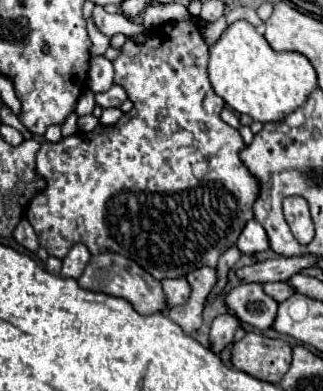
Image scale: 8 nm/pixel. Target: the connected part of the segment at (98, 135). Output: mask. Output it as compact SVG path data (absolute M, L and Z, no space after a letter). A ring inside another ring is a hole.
M189 16L187 20L165 22L159 28L159 36L161 38L155 38L155 32L149 32L143 42L135 42L133 38L127 38L127 42L121 48L121 54L113 60L115 84L123 86L129 100L133 102L133 108L129 112L125 112L119 118L117 124L113 124L113 126L99 124L93 132L79 132L79 134L73 134L73 136L63 138L59 142L43 142L39 152L37 152L35 174L45 180L45 188L39 190L33 196L33 200L29 202L27 220L33 226L33 230L39 238L39 244L55 258L65 258L67 252L71 250L71 246L81 242L89 248L91 254L101 254L105 250L111 250L111 252L117 252L121 256L127 256L127 258L135 260L141 268L145 268L157 280L181 278L181 276L187 276L189 270L193 270L193 268L201 268L201 266L213 266L215 268L219 256L227 248L231 248L231 244L237 242L243 226L249 220L253 220L253 202L259 198L259 184L255 184L255 176L251 176L251 172L247 172L247 168L243 168L243 162L239 160L239 152L245 148L245 142L243 142L239 130L231 128L229 124L225 124L221 120L221 110L225 108L225 102L213 92L209 78L207 78L209 46L203 40L203 32L201 32L197 16ZM197 164L203 164L203 168L205 168L203 178L197 178L195 172L193 172Z

